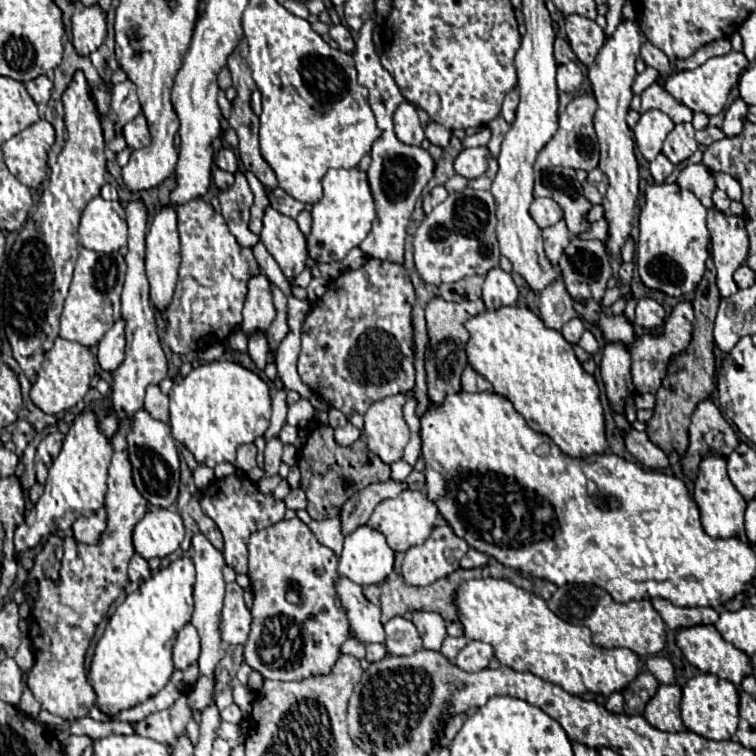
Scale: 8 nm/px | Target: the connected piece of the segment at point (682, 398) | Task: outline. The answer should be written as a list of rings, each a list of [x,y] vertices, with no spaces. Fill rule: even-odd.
[[[712,256],[706,260],[706,274],[700,280],[696,292],[694,292],[694,332],[692,332],[692,342],[688,348],[688,354],[692,356],[676,356],[674,358],[674,372],[668,372],[666,380],[662,382],[660,390],[656,392],[656,406],[654,406],[654,416],[646,424],[646,434],[652,444],[662,448],[666,454],[684,454],[688,448],[688,426],[690,426],[690,416],[696,410],[698,402],[708,400],[714,392],[714,318],[718,310],[720,294],[716,288],[716,270],[714,270],[714,260]]]

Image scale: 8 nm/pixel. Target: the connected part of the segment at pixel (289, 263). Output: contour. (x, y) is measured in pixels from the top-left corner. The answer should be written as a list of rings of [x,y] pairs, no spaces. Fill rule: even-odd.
[[[266,206],[262,218],[260,240],[266,250],[280,264],[286,278],[296,278],[306,268],[306,238],[300,232],[296,220],[280,214],[272,206]]]

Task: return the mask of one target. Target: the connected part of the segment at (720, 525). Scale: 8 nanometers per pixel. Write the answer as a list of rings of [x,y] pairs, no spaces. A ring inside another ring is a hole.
[[[710,452],[700,462],[700,474],[694,486],[694,502],[700,510],[700,522],[708,536],[712,538],[744,538],[744,510],[746,502],[734,488],[726,474],[726,458]]]

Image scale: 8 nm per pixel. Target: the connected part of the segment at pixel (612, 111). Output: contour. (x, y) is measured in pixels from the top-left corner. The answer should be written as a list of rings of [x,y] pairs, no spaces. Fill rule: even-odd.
[[[622,20],[616,28],[616,32],[606,40],[602,50],[598,52],[594,64],[588,70],[590,84],[596,94],[598,110],[594,114],[594,130],[600,144],[600,164],[598,168],[608,178],[608,188],[604,194],[602,205],[594,205],[588,212],[586,220],[590,223],[600,220],[604,215],[608,226],[608,238],[606,248],[616,256],[624,248],[624,244],[630,238],[632,230],[632,218],[636,212],[636,200],[638,200],[638,162],[634,156],[634,140],[632,132],[626,124],[626,114],[630,110],[632,100],[632,82],[636,76],[634,62],[640,54],[640,46],[646,42],[646,36],[642,34],[638,22]]]

